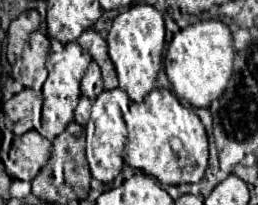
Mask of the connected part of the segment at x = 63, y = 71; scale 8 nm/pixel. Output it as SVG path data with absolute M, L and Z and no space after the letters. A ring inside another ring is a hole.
M68 42L60 52L52 52L48 56L48 60L46 60L48 80L44 82L44 88L42 88L44 106L42 106L42 132L40 134L44 138L54 140L74 120L74 110L80 100L80 80L90 62L92 62L90 54L78 42Z

